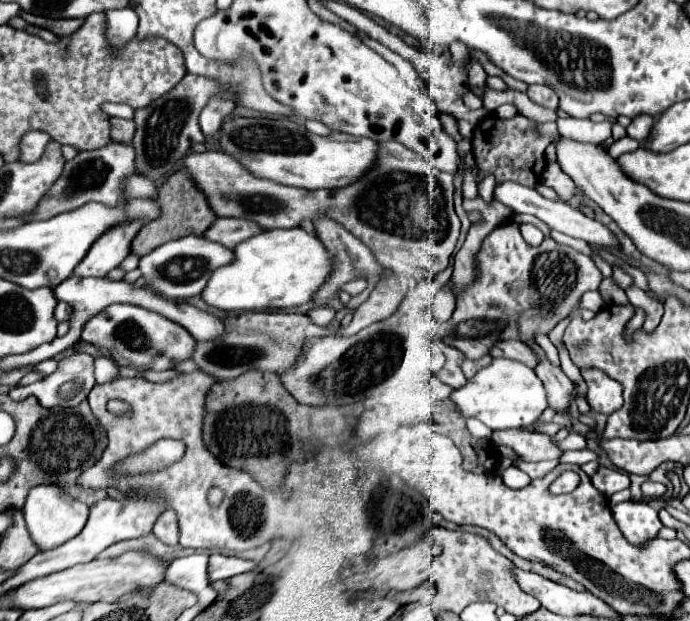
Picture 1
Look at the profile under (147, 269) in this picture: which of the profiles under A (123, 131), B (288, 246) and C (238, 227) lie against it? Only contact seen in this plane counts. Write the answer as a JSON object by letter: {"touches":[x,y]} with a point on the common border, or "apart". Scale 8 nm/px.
{"A":"apart","B":{"touches":[217,269]},"C":{"touches":[217,241]}}

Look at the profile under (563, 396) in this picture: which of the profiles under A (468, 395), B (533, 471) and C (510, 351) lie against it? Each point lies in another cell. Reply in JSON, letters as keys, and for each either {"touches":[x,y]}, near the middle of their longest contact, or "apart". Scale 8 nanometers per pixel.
{"A":{"touches":[543,385]},"B":"apart","C":{"touches":[531,351]}}

